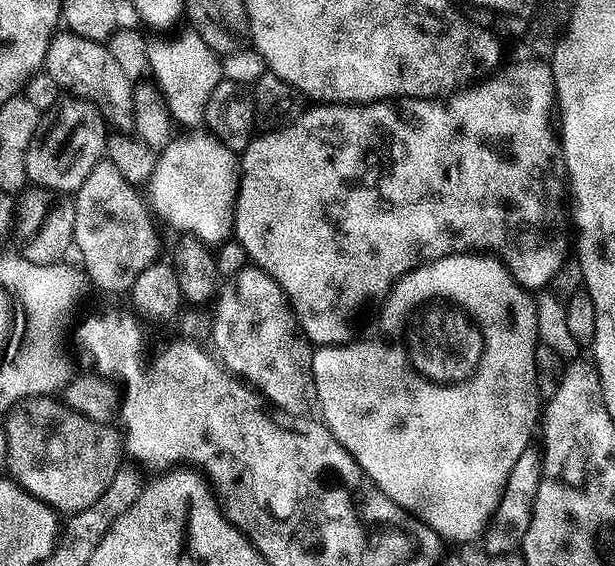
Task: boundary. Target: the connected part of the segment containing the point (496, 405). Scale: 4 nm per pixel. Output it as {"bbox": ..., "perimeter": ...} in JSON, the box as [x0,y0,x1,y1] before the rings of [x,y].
{"bbox":[311,254,541,544],"perimeter":[[[460,254],[446,256],[440,260],[431,260],[421,264],[400,276],[395,287],[382,301],[379,312],[379,325],[368,340],[352,339],[346,344],[319,346],[311,353],[311,369],[315,379],[315,398],[320,408],[321,419],[328,430],[349,450],[349,454],[361,466],[361,470],[378,488],[397,506],[416,516],[422,524],[427,524],[444,541],[456,540],[463,544],[466,540],[478,541],[482,537],[491,515],[501,502],[501,494],[509,482],[509,473],[513,470],[517,458],[521,458],[525,449],[532,447],[531,435],[536,435],[541,420],[541,397],[535,373],[535,348],[539,345],[537,334],[537,310],[535,296],[522,288],[511,277],[511,271],[503,261],[491,254]]]}

